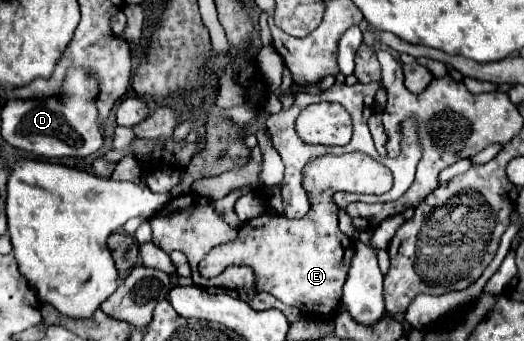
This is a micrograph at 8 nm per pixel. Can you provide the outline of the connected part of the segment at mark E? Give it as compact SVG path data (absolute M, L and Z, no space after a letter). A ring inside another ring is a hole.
M351 152L341 156L319 156L305 166L303 186L311 198L311 210L299 220L287 220L283 216L263 214L245 222L239 228L239 238L229 244L213 248L199 264L199 272L205 278L221 274L229 264L245 264L255 270L255 284L259 292L267 292L285 304L319 310L335 310L341 300L341 288L347 280L349 264L353 258L353 242L341 234L337 226L337 206L331 196L339 190L351 188L352 193L383 194L393 186L393 174L387 166L373 160L363 152Z

